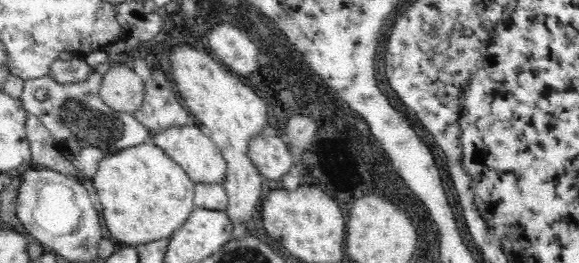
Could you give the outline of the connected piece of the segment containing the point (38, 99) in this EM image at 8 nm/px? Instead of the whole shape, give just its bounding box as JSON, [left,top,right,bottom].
[19,72,150,178]

